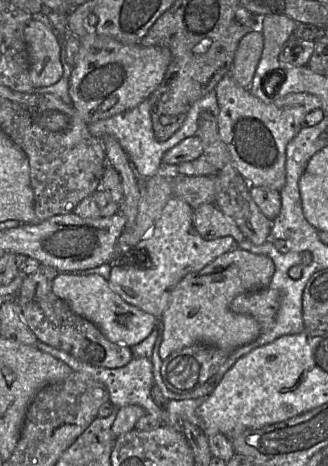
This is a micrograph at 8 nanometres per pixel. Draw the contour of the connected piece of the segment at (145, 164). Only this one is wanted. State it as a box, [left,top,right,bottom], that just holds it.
[89,89,219,179]

